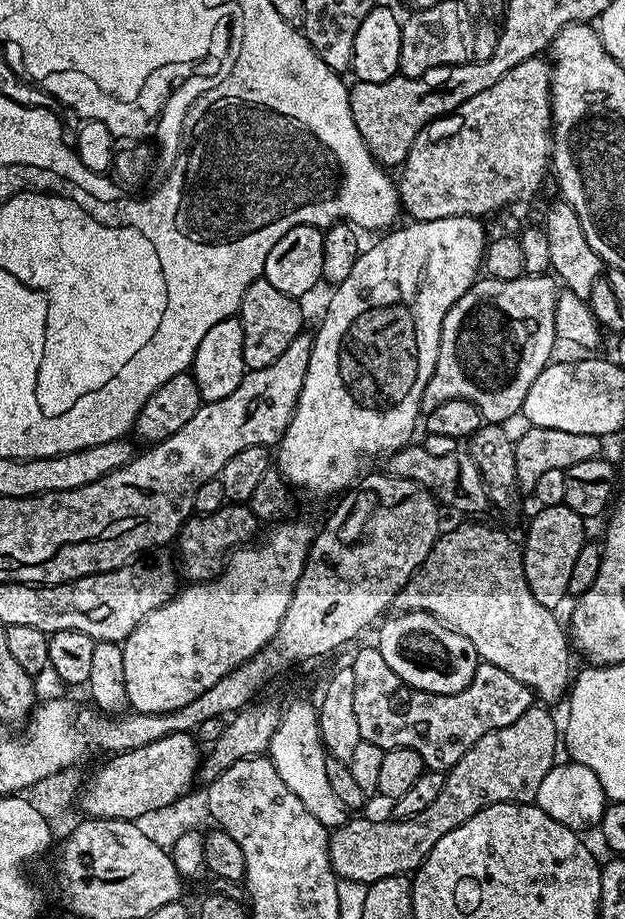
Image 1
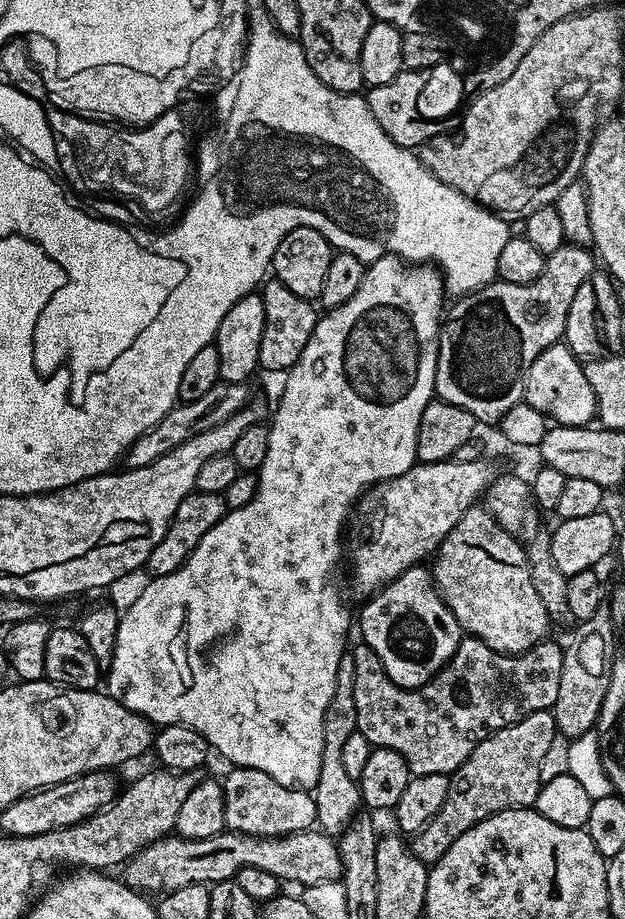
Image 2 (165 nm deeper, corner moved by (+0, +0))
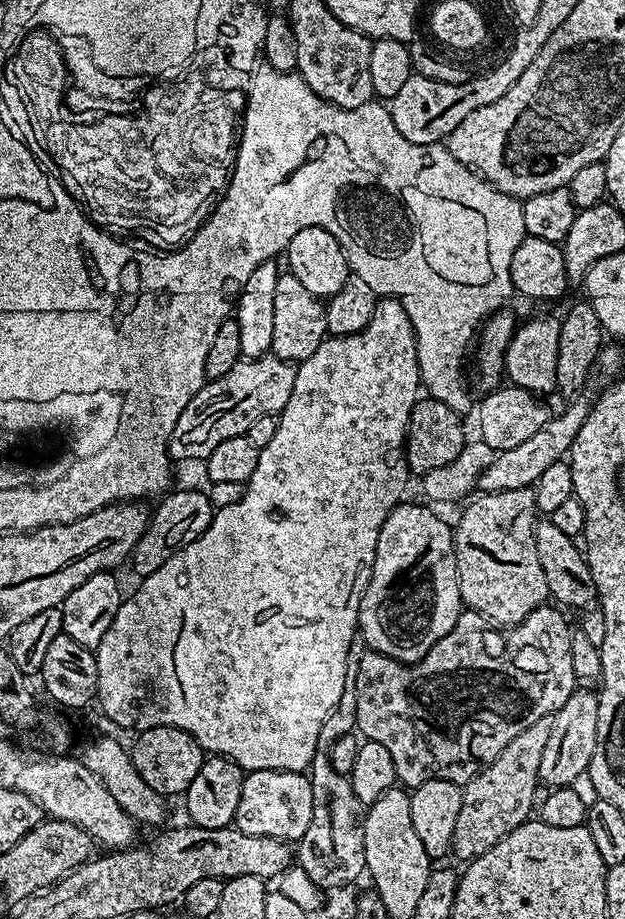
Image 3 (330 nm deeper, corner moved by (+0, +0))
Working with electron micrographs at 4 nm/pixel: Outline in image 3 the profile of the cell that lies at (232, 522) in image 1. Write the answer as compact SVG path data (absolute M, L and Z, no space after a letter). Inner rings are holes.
M196 488L169 491L160 502L156 509L154 507L151 509L146 530L142 538L138 538L138 546L134 546L130 557L130 565L132 564L133 570L140 578L154 574L154 570L158 570L158 566L163 566L166 558L170 558L175 552L199 538L210 526L214 515L207 491L199 492Z

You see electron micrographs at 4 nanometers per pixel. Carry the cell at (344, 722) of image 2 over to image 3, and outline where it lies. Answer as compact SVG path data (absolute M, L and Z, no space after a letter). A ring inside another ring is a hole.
M363 639L350 642L350 650L346 658L346 686L342 686L342 698L338 698L338 706L330 710L326 722L322 722L322 730L318 730L318 746L312 759L310 769L310 794L314 794L314 808L311 820L302 839L296 846L297 865L306 871L319 888L330 892L332 888L340 888L356 881L365 873L365 826L364 813L366 806L361 803L358 794L354 794L354 786L349 777L338 774L330 762L330 750L342 734L350 734L356 728L358 714L358 658L366 651Z

